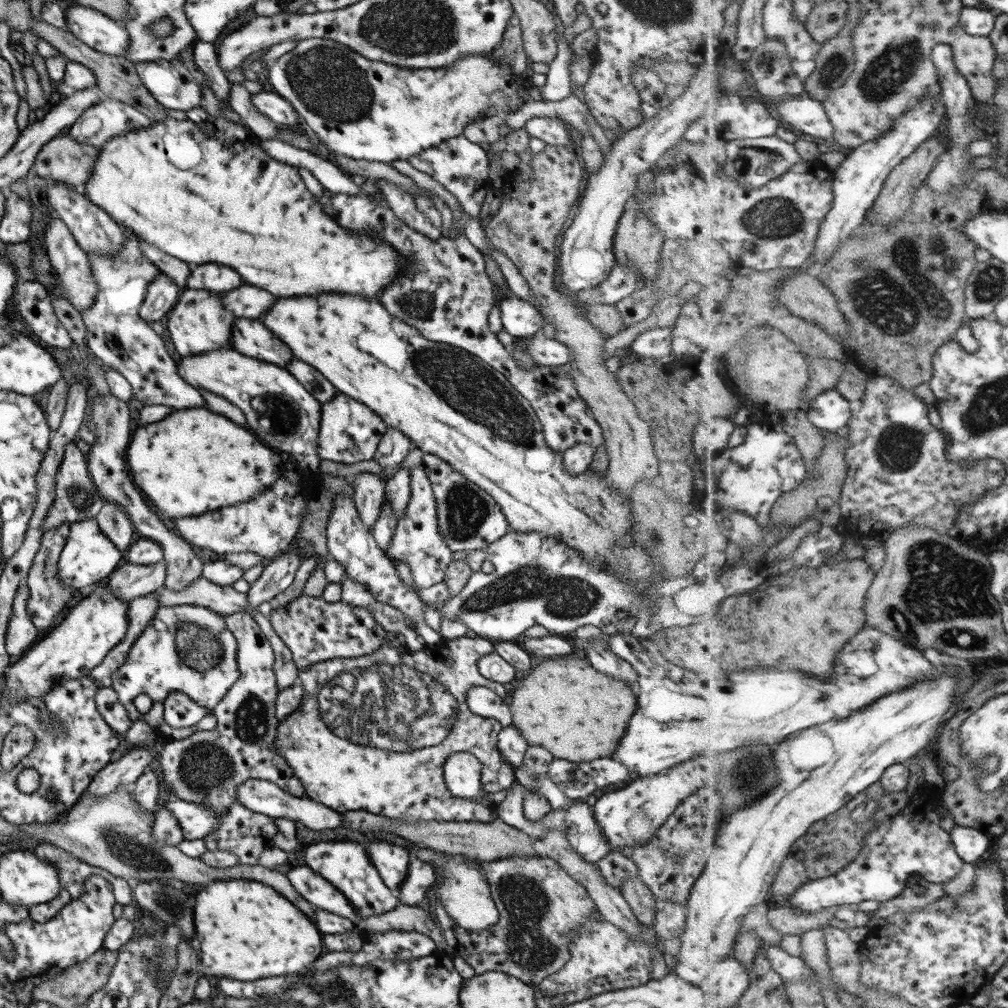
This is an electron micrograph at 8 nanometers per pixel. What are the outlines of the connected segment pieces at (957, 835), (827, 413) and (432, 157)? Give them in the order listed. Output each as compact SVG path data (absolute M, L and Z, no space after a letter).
M957 825L950 832L958 856L964 863L979 861L991 848L991 840L985 830Z
M831 389L809 404L807 415L817 428L835 434L846 430L854 408L854 402L847 400L837 389Z
M461 134L447 138L435 146L422 150L419 154L409 156L409 158L406 158L406 161L409 162L415 170L428 174L431 178L439 182L447 192L450 192L456 198L464 214L469 214L471 218L478 216L485 193L489 190L487 186L488 159L486 153L478 144L469 142L467 138Z

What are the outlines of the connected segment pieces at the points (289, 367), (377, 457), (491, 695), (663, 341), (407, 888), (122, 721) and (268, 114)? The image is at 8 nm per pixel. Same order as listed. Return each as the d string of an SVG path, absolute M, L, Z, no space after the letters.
M291 357L289 364L286 365L286 372L297 380L315 400L320 403L329 401L336 394L336 389L331 385L317 370L309 367L302 360L295 360Z
M386 427L385 432L379 438L372 459L381 466L389 478L396 470L399 462L414 447L414 444L401 431L393 427Z
M477 685L467 689L465 693L467 708L472 714L482 718L493 718L506 728L511 723L509 708L503 698L499 698L492 690Z
M656 327L639 332L628 348L631 355L643 361L668 356L672 357L672 336L670 327Z
M411 856L408 860L407 875L397 888L399 905L415 905L425 896L425 891L436 884L439 876L437 870L425 861Z
M98 686L95 691L95 708L102 720L117 735L125 735L132 724L125 708L111 687Z
M261 90L259 93L251 94L250 99L257 112L278 126L297 128L301 121L297 120L299 116L291 104L275 92Z

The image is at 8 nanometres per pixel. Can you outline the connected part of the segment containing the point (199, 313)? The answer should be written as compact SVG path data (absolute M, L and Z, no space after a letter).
M183 288L174 306L165 326L177 354L189 356L231 348L231 323L235 317L221 307L218 296L209 290Z

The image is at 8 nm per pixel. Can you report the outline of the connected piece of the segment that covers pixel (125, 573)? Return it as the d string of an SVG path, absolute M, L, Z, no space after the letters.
M161 559L157 564L129 564L117 566L110 576L102 583L115 598L121 598L125 602L154 592L165 580L165 560Z

